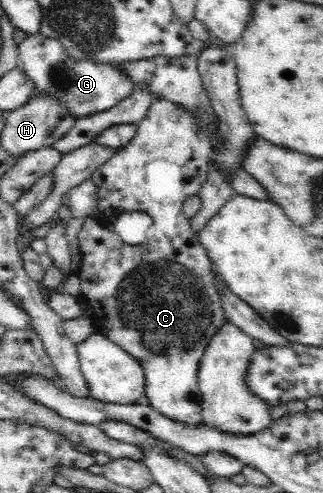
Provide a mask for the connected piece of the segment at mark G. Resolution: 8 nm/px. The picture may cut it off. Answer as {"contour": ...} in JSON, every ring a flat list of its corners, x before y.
{"contour":[[40,33,28,36,17,47,17,66,35,83,35,89,59,99,75,119,108,111,132,95,135,85,126,74,122,74,122,70,112,64,94,63,88,58,70,58,60,42,48,39]]}

